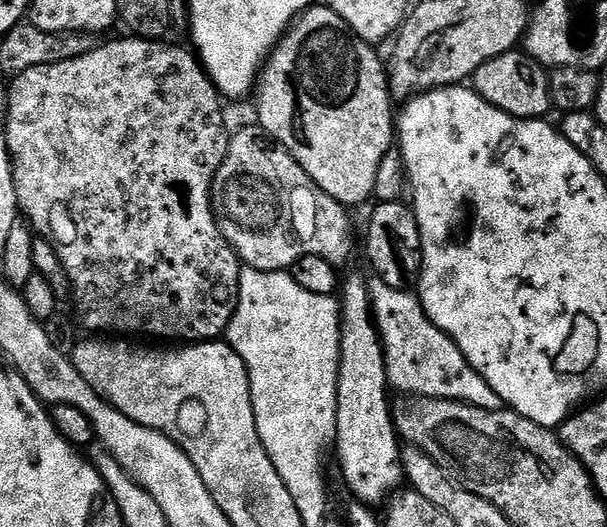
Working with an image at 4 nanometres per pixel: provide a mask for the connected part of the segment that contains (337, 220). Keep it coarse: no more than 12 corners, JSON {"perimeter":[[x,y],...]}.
{"perimeter":[[260,125],[229,140],[213,213],[246,267],[341,269],[350,212]]}

